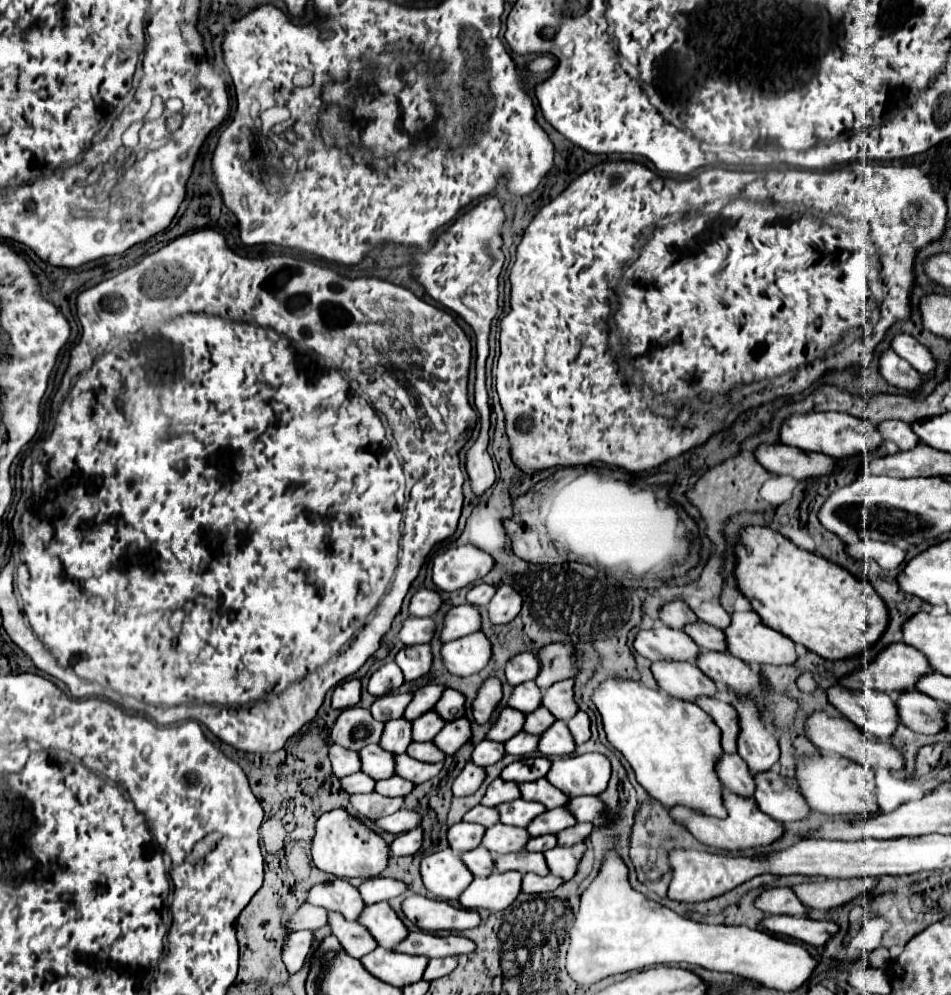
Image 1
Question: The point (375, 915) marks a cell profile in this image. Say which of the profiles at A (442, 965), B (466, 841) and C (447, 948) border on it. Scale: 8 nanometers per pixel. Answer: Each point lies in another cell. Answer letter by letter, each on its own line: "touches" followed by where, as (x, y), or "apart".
A: apart
B: apart
C: touches (401, 940)

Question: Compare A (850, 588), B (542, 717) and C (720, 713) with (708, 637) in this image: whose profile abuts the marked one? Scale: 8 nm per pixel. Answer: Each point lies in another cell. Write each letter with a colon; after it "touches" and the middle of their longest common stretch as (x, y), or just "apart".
A: apart
B: apart
C: apart

